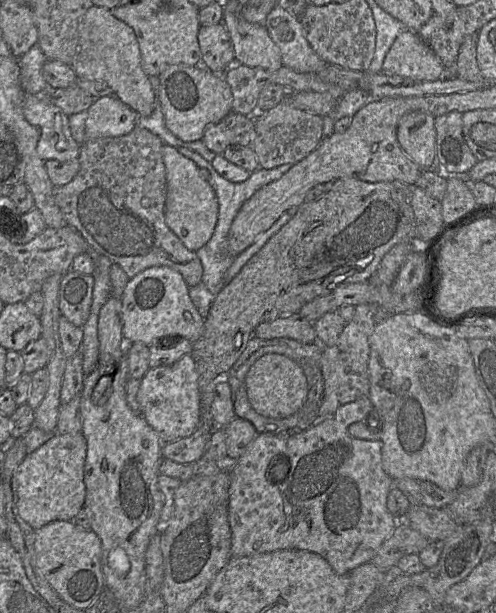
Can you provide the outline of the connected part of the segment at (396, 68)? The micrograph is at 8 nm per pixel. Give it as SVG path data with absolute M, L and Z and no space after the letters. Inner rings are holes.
M405 29L387 52L381 72L416 81L435 81L443 77L445 67L416 32Z

